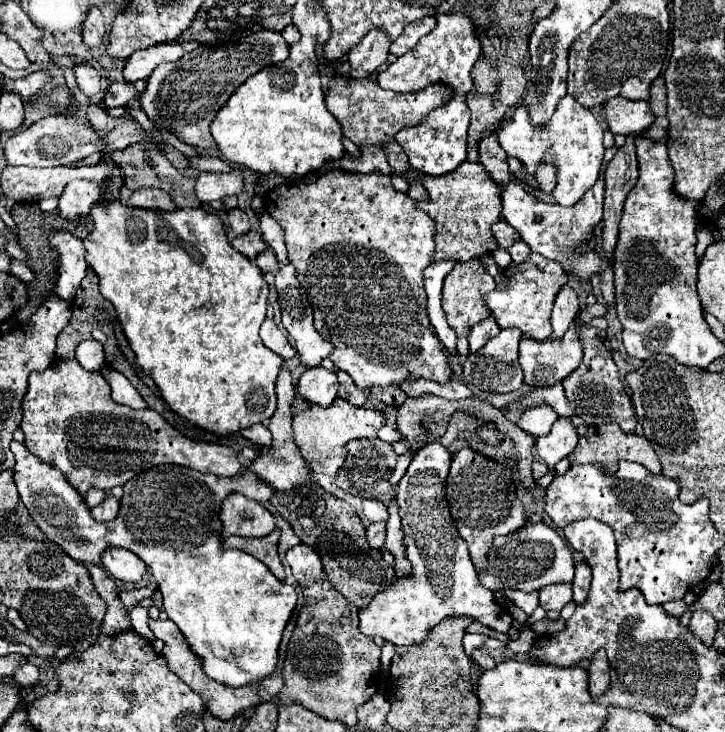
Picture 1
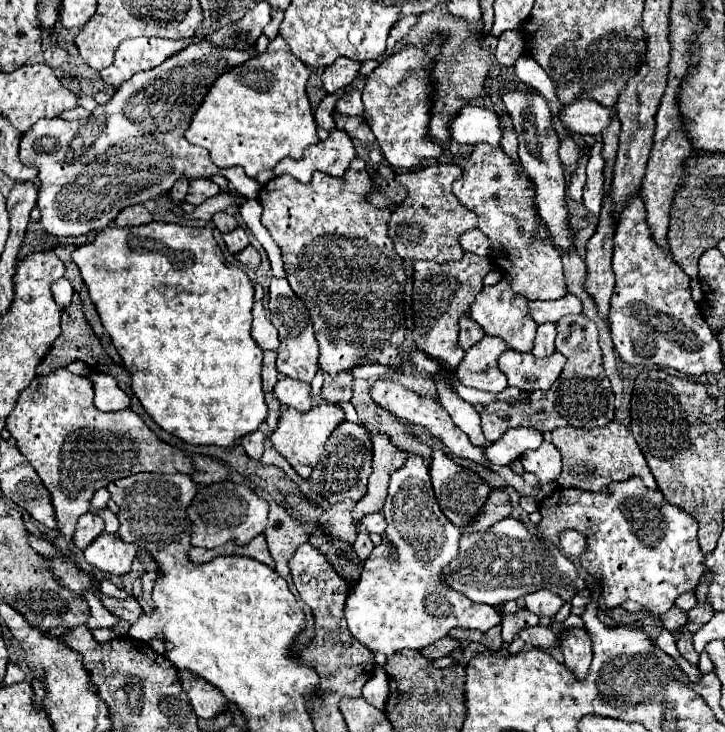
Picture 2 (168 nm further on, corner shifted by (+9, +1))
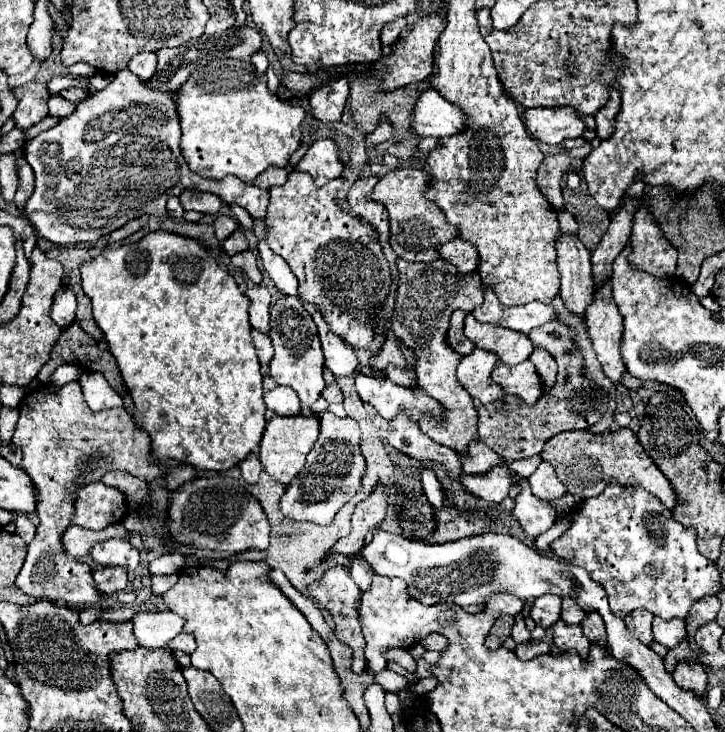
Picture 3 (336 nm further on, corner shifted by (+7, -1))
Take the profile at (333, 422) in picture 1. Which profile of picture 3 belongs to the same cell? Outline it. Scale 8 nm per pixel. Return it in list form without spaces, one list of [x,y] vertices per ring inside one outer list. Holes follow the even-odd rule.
[[[274,416],[262,436],[260,442],[260,462],[270,476],[274,476],[280,484],[290,484],[306,466],[306,456],[312,450],[316,438],[320,434],[320,420],[318,416]]]

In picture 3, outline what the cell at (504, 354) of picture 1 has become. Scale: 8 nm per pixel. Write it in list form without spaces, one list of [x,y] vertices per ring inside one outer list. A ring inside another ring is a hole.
[[[476,348],[458,364],[458,382],[480,404],[490,404],[504,396],[504,388],[492,380],[492,370],[496,362],[498,356],[494,352],[484,352],[482,348]]]

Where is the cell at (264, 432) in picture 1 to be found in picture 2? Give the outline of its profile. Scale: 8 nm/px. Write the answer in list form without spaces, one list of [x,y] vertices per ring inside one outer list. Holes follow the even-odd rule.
[[[262,432],[246,434],[246,436],[242,438],[242,446],[244,446],[246,454],[248,454],[252,460],[260,460],[260,458],[262,458],[262,452],[264,452],[264,434],[262,434]]]

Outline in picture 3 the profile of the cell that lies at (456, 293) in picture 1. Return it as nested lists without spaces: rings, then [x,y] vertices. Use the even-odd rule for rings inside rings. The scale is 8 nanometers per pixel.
[[[398,258],[398,268],[400,268],[400,286],[392,316],[392,332],[414,354],[418,386],[436,400],[440,400],[440,404],[444,404],[446,408],[444,424],[438,424],[436,420],[430,418],[422,418],[420,430],[438,444],[444,444],[456,452],[466,452],[468,442],[478,438],[476,432],[478,414],[470,394],[456,380],[456,366],[462,356],[448,344],[446,330],[450,326],[450,314],[454,310],[462,308],[470,312],[484,302],[482,278],[478,276],[478,272],[462,274],[458,272],[458,268],[448,264],[448,260],[442,258],[434,262],[406,262]]]

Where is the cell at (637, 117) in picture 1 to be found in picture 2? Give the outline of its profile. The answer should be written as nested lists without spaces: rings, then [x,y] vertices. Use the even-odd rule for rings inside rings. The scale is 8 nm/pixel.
[[[580,98],[568,106],[564,106],[558,112],[558,118],[562,120],[564,128],[572,134],[600,134],[612,118],[614,110],[606,108],[590,98]]]

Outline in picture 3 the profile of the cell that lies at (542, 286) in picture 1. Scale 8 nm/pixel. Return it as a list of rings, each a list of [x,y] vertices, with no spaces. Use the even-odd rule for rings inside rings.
[[[472,314],[466,316],[464,334],[484,350],[498,354],[498,358],[510,366],[524,362],[532,352],[532,342],[526,334],[514,332],[510,328],[502,328],[498,324],[478,322]]]

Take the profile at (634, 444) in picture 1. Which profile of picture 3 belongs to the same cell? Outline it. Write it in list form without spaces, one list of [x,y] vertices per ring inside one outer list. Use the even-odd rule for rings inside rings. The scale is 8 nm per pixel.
[[[618,428],[616,432],[606,434],[594,434],[590,430],[560,432],[546,442],[546,448],[540,456],[554,466],[568,492],[582,500],[602,494],[604,486],[610,480],[616,480],[620,486],[638,486],[648,490],[670,510],[674,508],[674,504],[678,504],[678,498],[674,496],[674,492],[670,492],[670,482],[666,480],[666,476],[662,476],[644,448],[638,444],[638,438],[630,428]]]

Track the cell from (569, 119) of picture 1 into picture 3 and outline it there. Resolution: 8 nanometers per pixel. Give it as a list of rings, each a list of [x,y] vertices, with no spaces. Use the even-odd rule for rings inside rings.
[[[426,90],[414,106],[414,130],[418,136],[456,136],[466,130],[466,120],[468,116],[436,90]]]

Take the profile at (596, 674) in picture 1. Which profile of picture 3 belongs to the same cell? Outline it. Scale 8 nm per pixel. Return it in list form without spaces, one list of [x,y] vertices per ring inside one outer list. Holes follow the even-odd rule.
[[[558,620],[554,626],[554,644],[560,652],[570,652],[576,650],[584,660],[588,658],[588,650],[590,650],[590,640],[584,636],[580,626],[568,626],[562,620]]]

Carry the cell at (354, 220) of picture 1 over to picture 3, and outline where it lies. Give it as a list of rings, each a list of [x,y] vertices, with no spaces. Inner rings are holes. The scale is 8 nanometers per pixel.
[[[296,170],[290,172],[286,184],[270,188],[270,204],[266,214],[266,244],[290,264],[292,272],[298,278],[298,296],[316,306],[316,310],[322,314],[324,322],[328,324],[330,332],[338,334],[344,340],[344,344],[368,350],[376,336],[374,332],[378,320],[376,316],[380,314],[386,298],[390,296],[394,274],[378,242],[376,228],[364,222],[362,218],[344,212],[338,206],[336,198],[330,196],[330,194],[338,194],[338,190],[344,188],[346,184],[348,180],[340,176],[330,184],[316,188],[314,178],[310,174]]]

